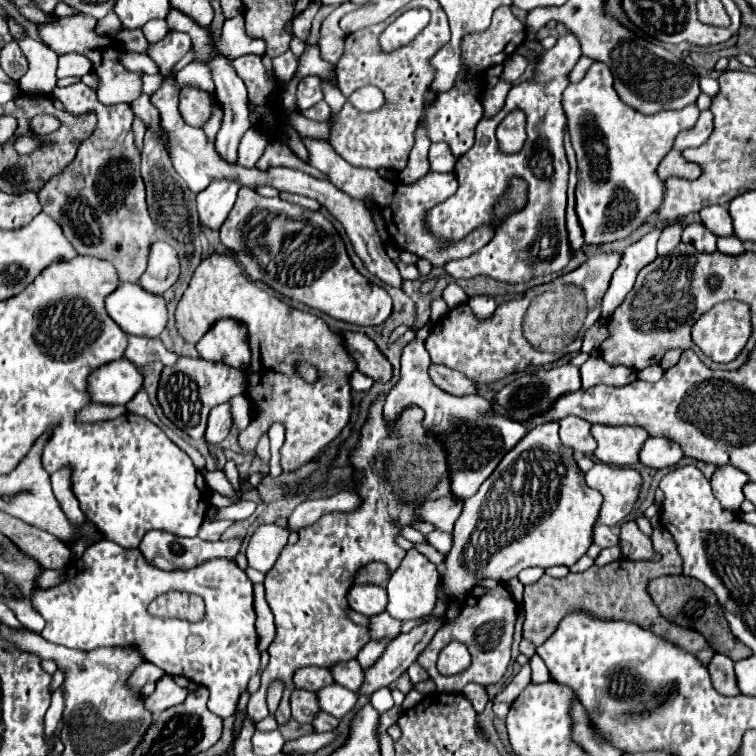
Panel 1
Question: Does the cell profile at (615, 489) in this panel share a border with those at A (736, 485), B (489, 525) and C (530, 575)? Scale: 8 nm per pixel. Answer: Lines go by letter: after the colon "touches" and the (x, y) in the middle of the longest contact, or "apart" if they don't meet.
A: apart
B: touches (597, 491)
C: apart

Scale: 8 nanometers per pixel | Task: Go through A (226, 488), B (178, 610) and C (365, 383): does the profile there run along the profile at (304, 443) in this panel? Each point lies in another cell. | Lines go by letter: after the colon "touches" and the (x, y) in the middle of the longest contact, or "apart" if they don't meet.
A: apart
B: apart
C: touches (349, 379)

